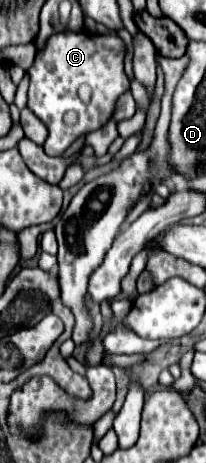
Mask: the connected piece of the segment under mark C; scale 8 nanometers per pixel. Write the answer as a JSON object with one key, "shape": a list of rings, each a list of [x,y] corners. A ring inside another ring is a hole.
{"shape":[[[60,31],[46,39],[44,49],[36,53],[34,65],[28,69],[28,107],[48,127],[50,135],[44,143],[44,151],[48,155],[58,157],[80,135],[100,129],[114,115],[118,97],[130,89],[124,73],[124,57],[126,43],[116,35]],[[68,115],[74,115],[74,121],[68,121]]]}

